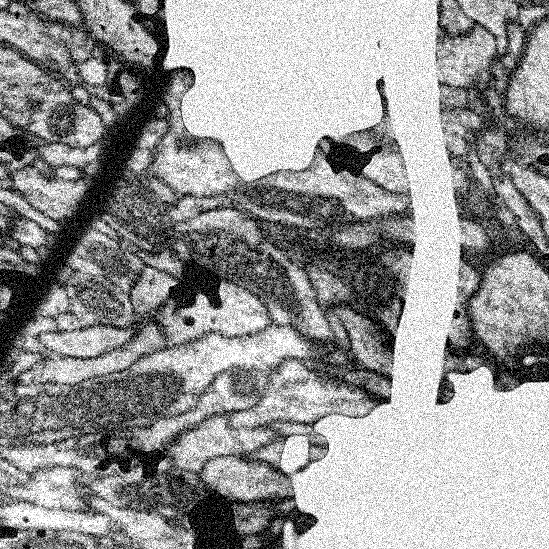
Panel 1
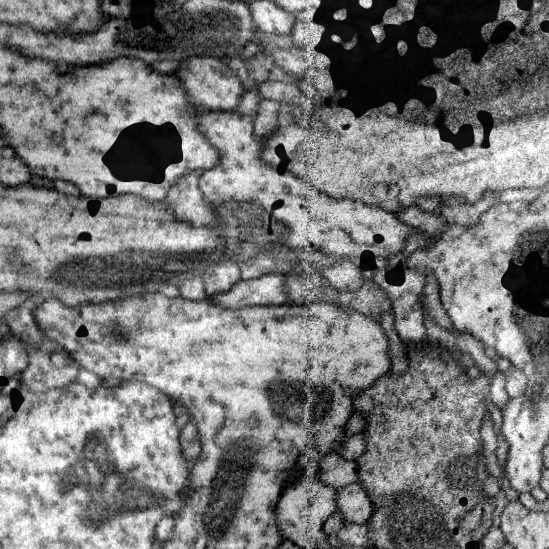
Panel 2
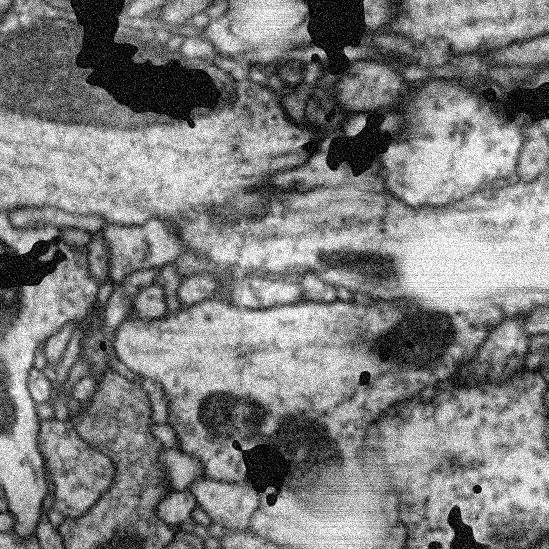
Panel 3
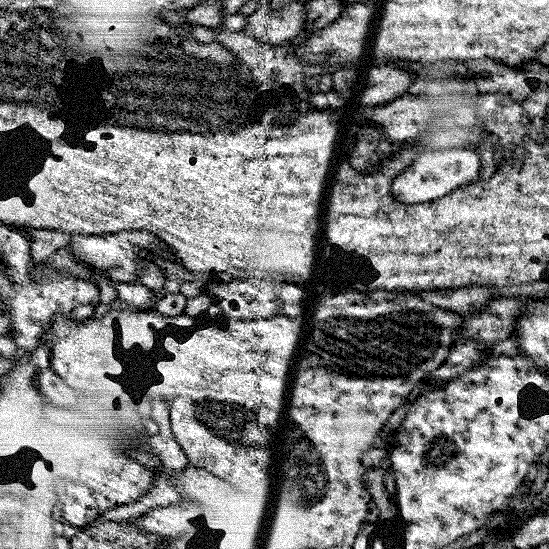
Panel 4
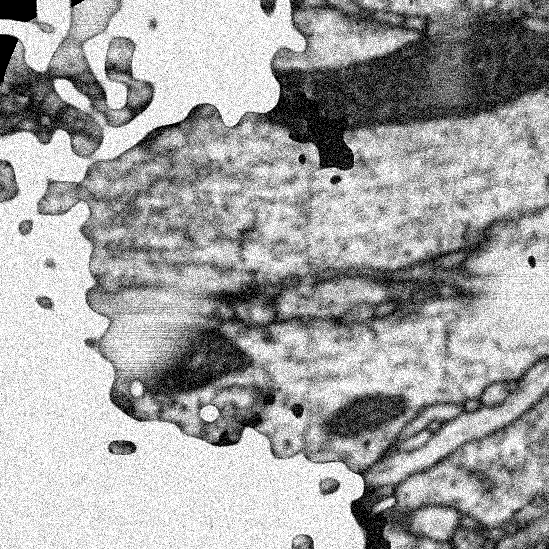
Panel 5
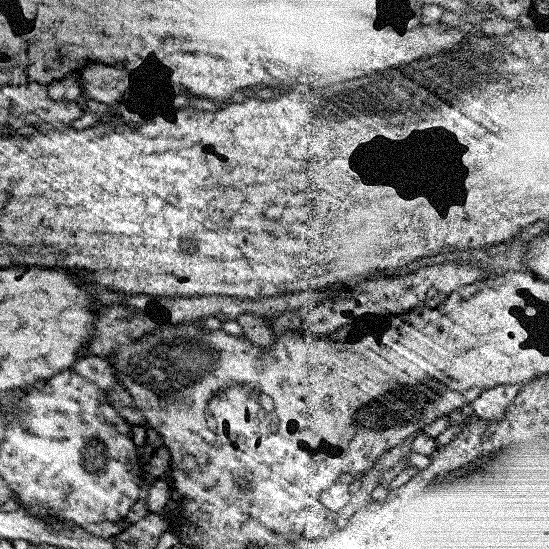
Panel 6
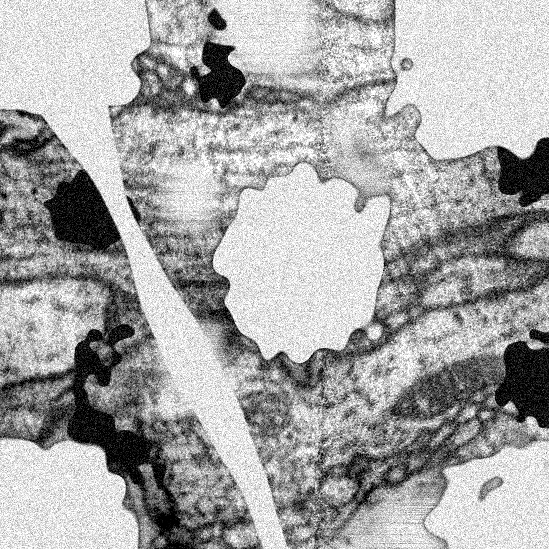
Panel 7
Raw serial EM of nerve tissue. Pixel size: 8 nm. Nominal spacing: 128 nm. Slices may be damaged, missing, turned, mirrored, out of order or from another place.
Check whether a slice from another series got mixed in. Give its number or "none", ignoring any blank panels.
1

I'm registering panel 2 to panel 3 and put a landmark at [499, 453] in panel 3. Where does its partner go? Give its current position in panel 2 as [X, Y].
[49, 453]

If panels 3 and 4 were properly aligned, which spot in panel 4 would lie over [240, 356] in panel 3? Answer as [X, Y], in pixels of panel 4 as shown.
[257, 360]

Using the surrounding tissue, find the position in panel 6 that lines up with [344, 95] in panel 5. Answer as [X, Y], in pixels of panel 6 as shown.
[344, 95]

